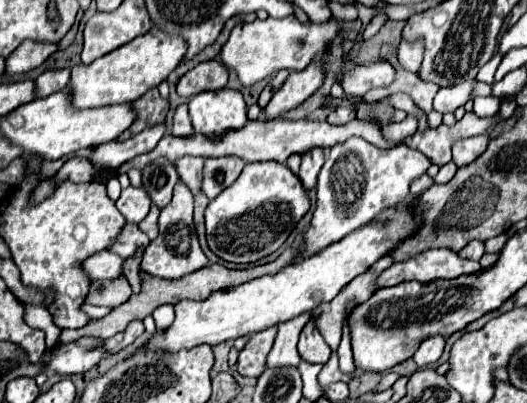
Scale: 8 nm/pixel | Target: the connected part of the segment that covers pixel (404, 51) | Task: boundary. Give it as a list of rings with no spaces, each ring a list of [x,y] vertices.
[[[401,39],[397,57],[399,57],[399,63],[401,63],[407,71],[417,73],[419,67],[421,67],[421,61],[423,61],[423,41],[417,39],[417,41],[409,43],[409,41]]]

